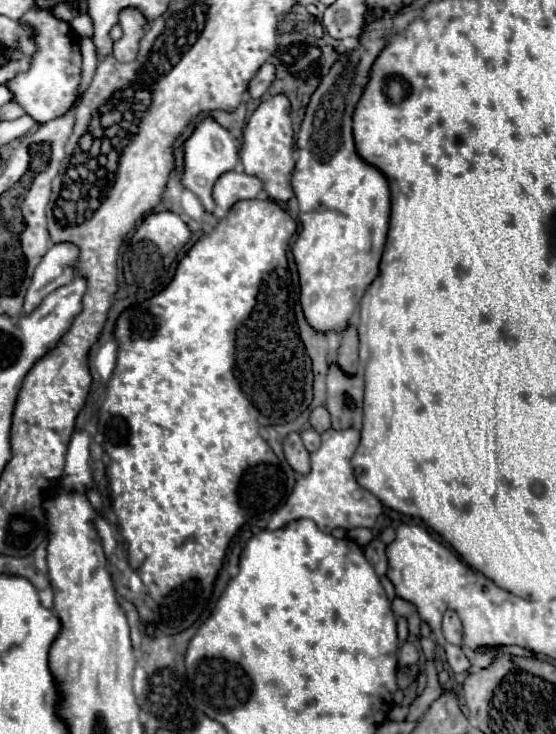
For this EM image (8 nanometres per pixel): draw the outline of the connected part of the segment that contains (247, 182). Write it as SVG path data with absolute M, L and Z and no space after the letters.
M228 171L214 185L214 201L220 209L228 211L240 199L254 199L262 191L262 181L258 177Z

